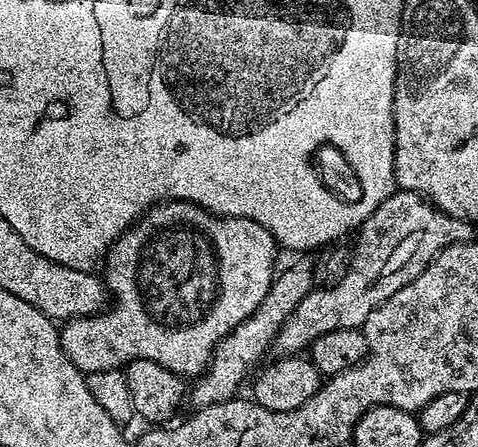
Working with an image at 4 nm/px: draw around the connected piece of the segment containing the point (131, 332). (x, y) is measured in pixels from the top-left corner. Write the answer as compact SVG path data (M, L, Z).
M173 198L163 200L149 208L126 229L118 235L117 240L106 253L104 261L104 283L107 293L112 297L112 306L98 313L97 316L81 316L75 320L67 320L61 325L60 335L62 349L83 374L99 372L100 370L125 369L126 365L134 360L151 360L160 362L168 370L172 370L177 376L183 378L197 378L205 372L210 364L214 348L226 337L229 332L236 330L244 318L248 318L260 302L264 302L264 296L268 294L270 284L276 275L274 259L280 253L279 245L274 243L274 236L264 226L260 226L255 220L249 220L243 216L216 216L207 208L201 208L199 204L193 204L190 200L175 200Z

